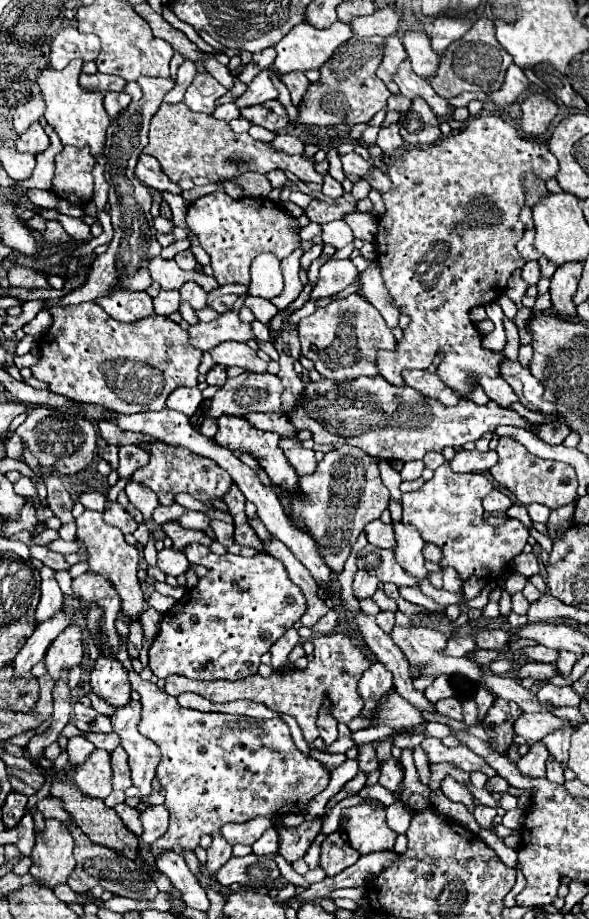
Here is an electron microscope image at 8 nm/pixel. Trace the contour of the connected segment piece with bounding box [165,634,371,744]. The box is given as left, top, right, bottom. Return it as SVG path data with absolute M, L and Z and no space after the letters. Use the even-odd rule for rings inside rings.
M343 634L315 636L313 644L315 644L315 652L313 652L315 660L309 662L305 672L281 668L281 670L275 670L271 678L261 678L259 674L255 674L243 680L215 680L215 682L187 680L187 676L169 676L165 690L171 696L179 696L181 692L197 692L211 702L233 702L243 698L243 700L265 704L275 712L285 712L295 716L307 744L313 744L313 740L319 736L315 720L325 696L331 698L333 704L331 713L339 723L347 724L359 715L363 709L363 700L358 694L357 683L361 674L367 670L367 666L371 666L369 656L365 656L357 646L353 646L349 636L343 636ZM333 666L341 666L341 668L333 668Z

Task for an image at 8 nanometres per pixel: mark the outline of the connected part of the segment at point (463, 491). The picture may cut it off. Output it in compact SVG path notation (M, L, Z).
M441 464L433 478L421 490L403 494L403 524L415 526L425 542L437 544L445 560L441 568L453 566L463 580L479 576L483 580L499 580L509 572L511 560L523 552L529 530L515 518L501 526L491 526L483 516L483 498L493 490L493 482L479 472L457 474L449 464Z

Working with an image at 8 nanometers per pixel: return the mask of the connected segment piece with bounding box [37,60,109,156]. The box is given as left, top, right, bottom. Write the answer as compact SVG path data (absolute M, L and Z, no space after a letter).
M73 60L63 70L47 68L41 72L37 82L41 86L41 92L43 92L43 98L47 104L45 120L49 126L53 126L53 130L61 138L63 146L75 146L75 148L89 146L93 156L97 156L99 152L103 152L103 144L105 144L105 136L107 136L107 128L109 128L109 116L103 108L103 94L81 90L81 86L79 86L81 66L83 66L83 60Z

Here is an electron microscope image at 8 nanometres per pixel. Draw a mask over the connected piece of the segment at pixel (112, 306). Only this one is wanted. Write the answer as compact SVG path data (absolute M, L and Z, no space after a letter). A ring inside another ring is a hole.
M115 290L107 298L95 300L103 306L105 312L111 314L111 318L119 322L137 322L147 316L155 316L153 298L147 292L131 292L131 290Z

